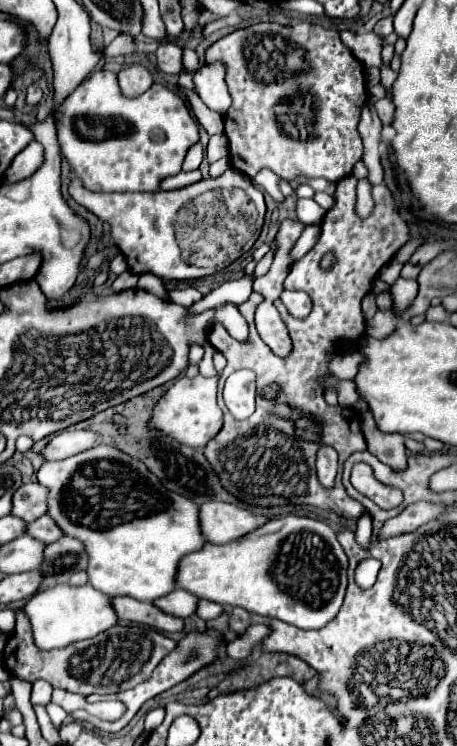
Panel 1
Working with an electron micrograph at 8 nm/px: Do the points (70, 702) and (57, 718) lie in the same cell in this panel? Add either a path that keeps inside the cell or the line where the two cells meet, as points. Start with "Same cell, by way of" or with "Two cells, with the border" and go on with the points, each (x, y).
Two cells, with the border (51, 703), (61, 706), (61, 708), (63, 708), (63, 710), (65, 710), (65, 712), (67, 712), (69, 716)

